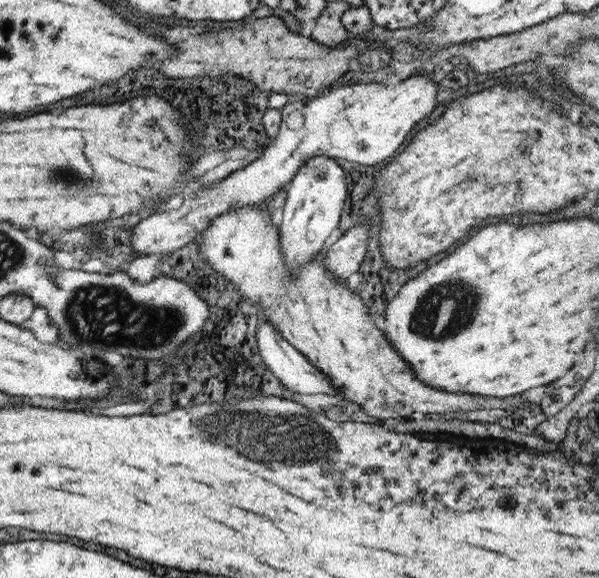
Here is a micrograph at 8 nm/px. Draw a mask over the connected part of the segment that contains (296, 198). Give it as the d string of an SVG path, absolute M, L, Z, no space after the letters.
M316 156L305 160L286 185L283 214L277 228L280 249L292 277L313 255L324 251L325 240L337 227L346 197L344 179L344 170L334 158Z

